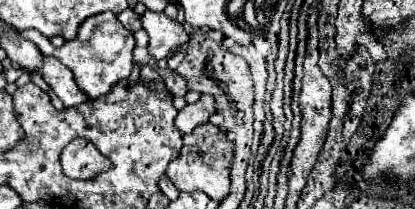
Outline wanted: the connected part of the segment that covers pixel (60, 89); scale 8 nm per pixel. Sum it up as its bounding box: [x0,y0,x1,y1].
[38,56,90,108]

